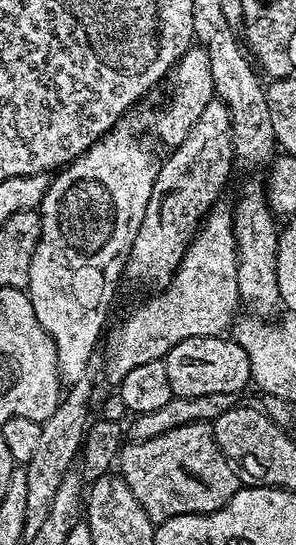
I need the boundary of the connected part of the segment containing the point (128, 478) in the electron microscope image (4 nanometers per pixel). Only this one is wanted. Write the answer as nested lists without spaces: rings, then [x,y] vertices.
[[[209,422],[184,424],[152,440],[127,441],[116,466],[132,496],[140,500],[140,508],[144,508],[156,524],[185,514],[216,512],[224,508],[240,488],[240,475],[216,444],[214,427]]]

